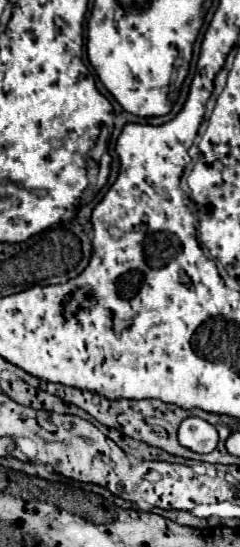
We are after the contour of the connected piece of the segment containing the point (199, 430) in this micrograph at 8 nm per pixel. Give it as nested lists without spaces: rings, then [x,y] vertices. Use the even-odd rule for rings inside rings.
[[[195,416],[185,418],[179,426],[179,444],[193,452],[209,454],[215,450],[217,442],[219,442],[217,430],[201,418],[195,418]]]

